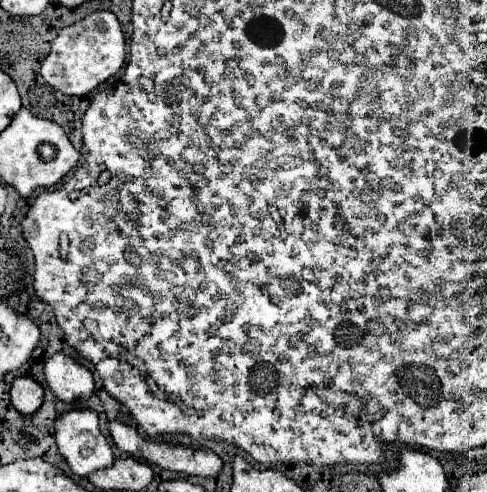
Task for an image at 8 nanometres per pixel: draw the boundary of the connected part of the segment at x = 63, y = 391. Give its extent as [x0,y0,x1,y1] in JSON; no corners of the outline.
[44,354,94,404]

